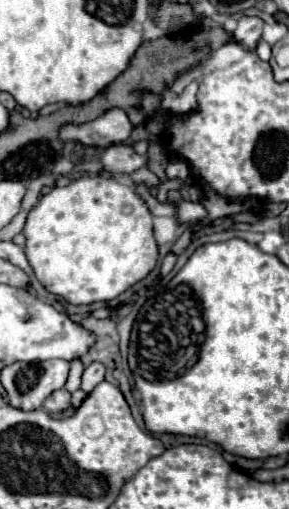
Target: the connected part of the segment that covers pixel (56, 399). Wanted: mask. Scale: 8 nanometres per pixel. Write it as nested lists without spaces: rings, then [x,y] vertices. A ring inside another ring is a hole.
[[[59,389],[59,391],[53,391],[47,399],[45,399],[45,405],[43,405],[49,413],[61,413],[61,411],[67,411],[71,407],[71,393],[67,389]]]

